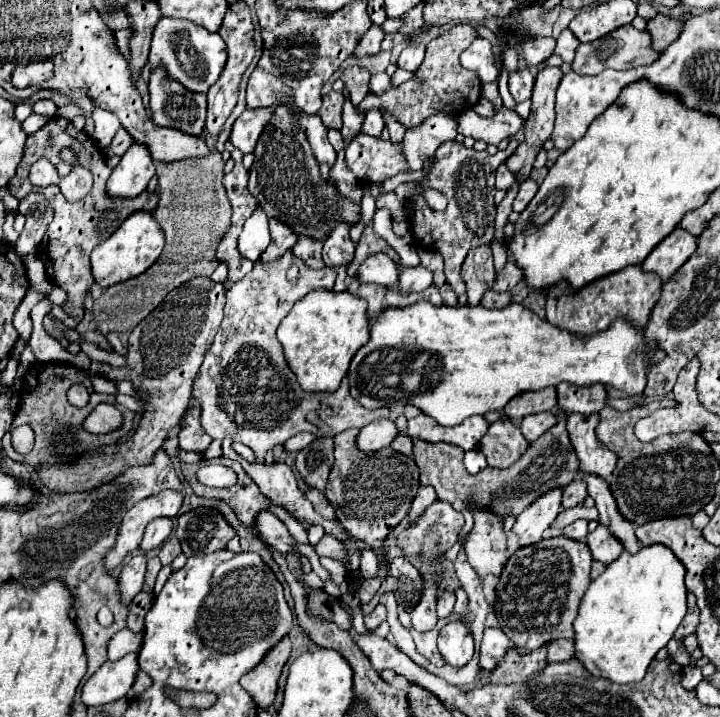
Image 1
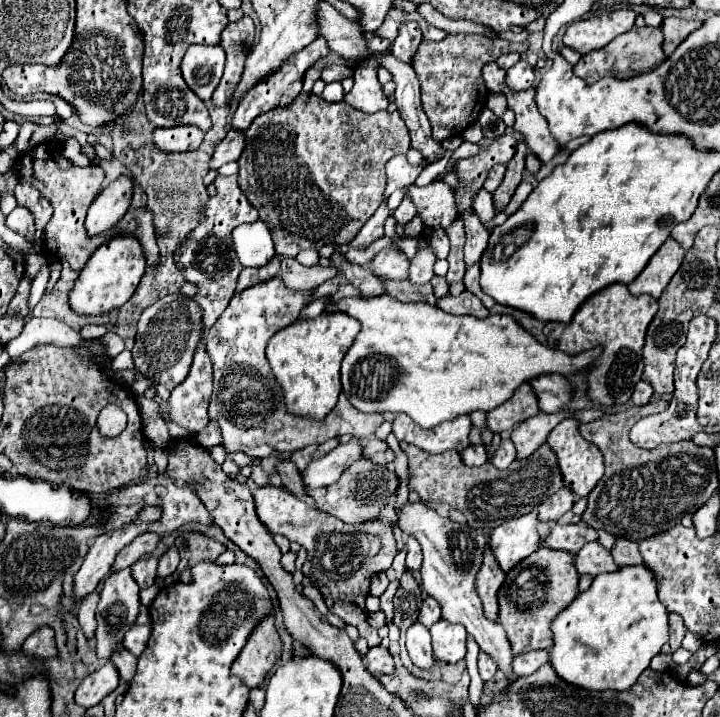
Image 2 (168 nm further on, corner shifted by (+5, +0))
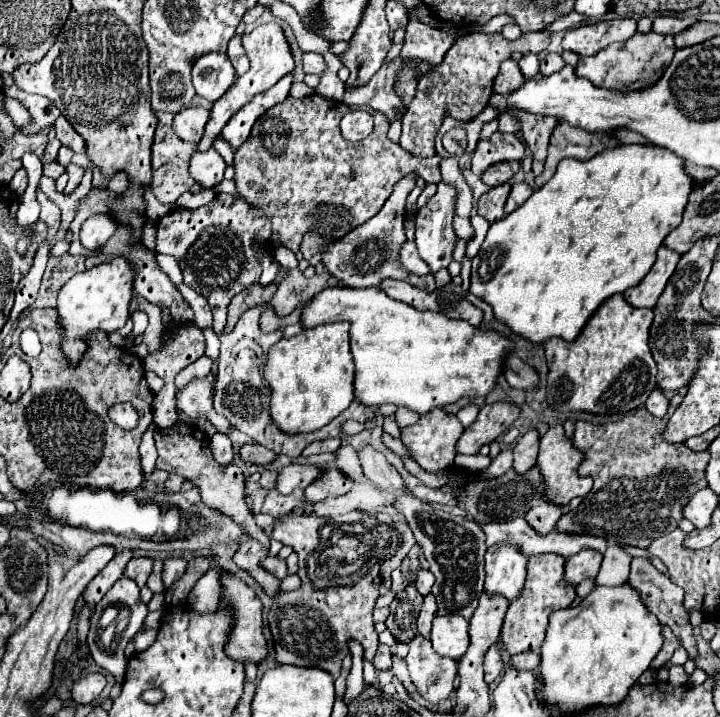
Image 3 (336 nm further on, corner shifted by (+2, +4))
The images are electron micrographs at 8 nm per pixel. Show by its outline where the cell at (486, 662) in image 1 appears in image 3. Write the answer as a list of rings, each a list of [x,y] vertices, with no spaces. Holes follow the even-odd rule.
[[[492,645],[484,657],[484,679],[486,679],[486,683],[490,685],[502,671],[504,671],[504,665],[500,659],[500,651],[496,645]]]

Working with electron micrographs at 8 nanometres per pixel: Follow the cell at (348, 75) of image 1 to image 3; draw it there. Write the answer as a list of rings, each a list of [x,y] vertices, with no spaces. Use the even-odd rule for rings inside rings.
[[[304,53],[302,55],[302,63],[304,63],[304,73],[314,73],[314,75],[322,75],[326,65],[324,65],[324,57],[318,53]]]

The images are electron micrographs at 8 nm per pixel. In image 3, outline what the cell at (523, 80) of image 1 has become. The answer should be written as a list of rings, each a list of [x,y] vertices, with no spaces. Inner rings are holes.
[[[534,53],[524,55],[524,57],[520,59],[520,69],[522,69],[522,75],[524,75],[526,79],[532,79],[532,77],[538,73],[538,57],[536,57]]]

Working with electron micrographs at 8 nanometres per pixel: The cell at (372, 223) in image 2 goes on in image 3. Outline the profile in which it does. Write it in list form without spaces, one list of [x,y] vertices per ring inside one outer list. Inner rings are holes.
[[[416,173],[406,175],[404,179],[400,179],[392,191],[392,195],[388,197],[388,201],[384,203],[384,207],[380,209],[378,215],[374,215],[370,221],[362,223],[360,227],[352,229],[350,233],[346,233],[342,239],[332,241],[332,239],[322,239],[316,231],[306,233],[306,239],[302,239],[300,245],[300,253],[304,255],[304,259],[310,261],[310,257],[314,253],[322,253],[322,263],[328,269],[328,273],[332,277],[336,277],[342,285],[346,287],[356,287],[356,255],[364,255],[362,257],[362,281],[364,283],[380,283],[382,279],[390,277],[390,279],[402,279],[408,281],[424,291],[434,291],[434,277],[426,275],[426,277],[416,277],[412,273],[408,273],[400,263],[398,263],[398,251],[402,247],[402,243],[406,241],[404,235],[404,205],[406,205],[406,197],[408,193],[416,187]]]

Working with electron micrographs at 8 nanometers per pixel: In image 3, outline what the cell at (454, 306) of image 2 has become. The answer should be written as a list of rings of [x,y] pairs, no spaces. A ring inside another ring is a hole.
[[[386,279],[386,281],[382,281],[380,289],[388,297],[404,301],[420,311],[436,311],[436,313],[446,315],[448,319],[464,319],[472,327],[482,325],[482,311],[466,299],[460,285],[448,283],[442,289],[434,289],[432,293],[426,293],[426,291],[410,285],[408,281]]]

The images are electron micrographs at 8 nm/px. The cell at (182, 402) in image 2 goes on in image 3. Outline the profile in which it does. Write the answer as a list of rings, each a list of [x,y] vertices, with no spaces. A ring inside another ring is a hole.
[[[180,283],[180,285],[176,285],[176,287],[178,287],[178,291],[182,293],[182,297],[186,299],[186,303],[192,307],[198,327],[200,327],[200,329],[210,327],[210,325],[212,325],[212,311],[210,311],[208,301],[206,301],[202,295],[198,295],[196,291],[192,291],[192,289],[190,289],[188,285],[184,285],[184,283]]]

